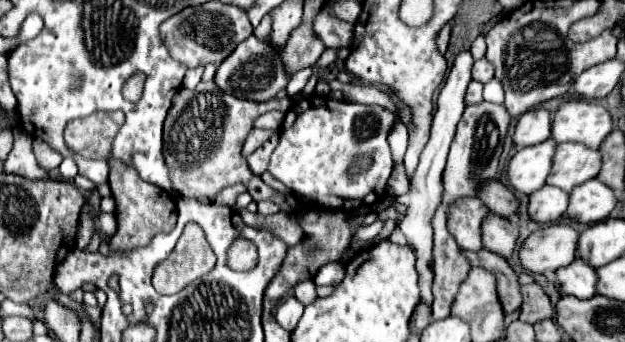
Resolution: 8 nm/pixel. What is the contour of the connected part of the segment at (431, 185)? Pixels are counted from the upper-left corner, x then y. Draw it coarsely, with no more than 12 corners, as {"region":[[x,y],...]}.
{"region":[[461,52],[437,98],[431,136],[419,156],[399,222],[415,252],[419,304],[431,306],[431,218],[441,174],[471,82]]}

